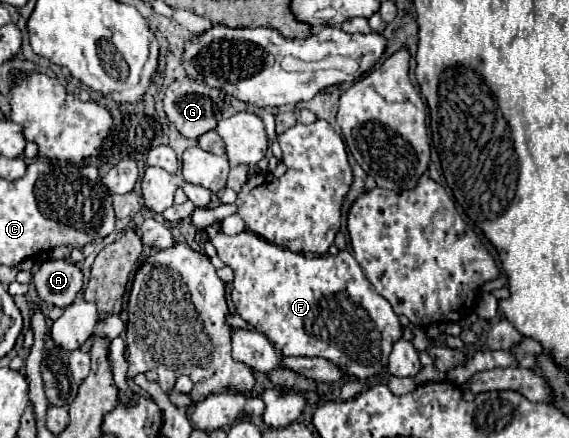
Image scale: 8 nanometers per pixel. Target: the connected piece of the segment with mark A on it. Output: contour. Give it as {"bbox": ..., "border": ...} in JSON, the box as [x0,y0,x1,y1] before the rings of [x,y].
{"bbox":[34,260,82,308],"border":[[[44,260],[34,274],[42,302],[66,308],[82,290],[82,270],[70,260]]]}

